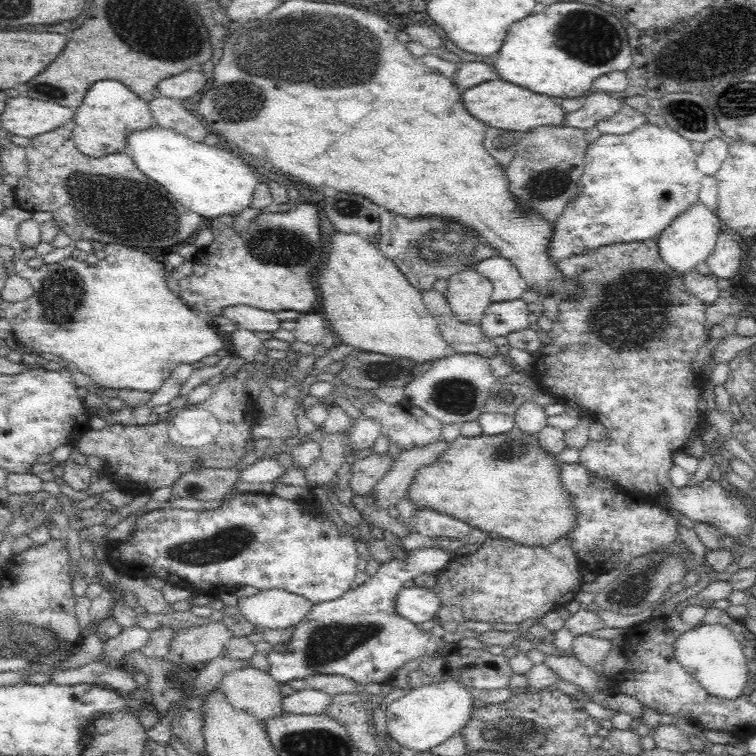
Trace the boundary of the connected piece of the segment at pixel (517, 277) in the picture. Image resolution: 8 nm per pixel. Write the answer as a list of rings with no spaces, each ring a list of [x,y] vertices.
[[[496,255],[482,260],[474,270],[492,282],[493,303],[521,298],[522,293],[529,289],[527,280],[520,275],[520,270],[502,256]]]

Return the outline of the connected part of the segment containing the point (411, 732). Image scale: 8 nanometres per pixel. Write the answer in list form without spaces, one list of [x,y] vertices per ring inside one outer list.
[[[450,680],[411,688],[406,696],[390,702],[384,712],[390,736],[402,747],[421,753],[430,751],[462,732],[476,709],[470,688],[462,685],[460,681]]]

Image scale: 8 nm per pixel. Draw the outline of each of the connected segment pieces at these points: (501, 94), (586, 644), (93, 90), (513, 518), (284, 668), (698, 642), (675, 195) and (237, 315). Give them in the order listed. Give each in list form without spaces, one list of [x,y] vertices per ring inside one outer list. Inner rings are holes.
[[[500,78],[468,87],[468,90],[460,94],[460,97],[462,97],[464,108],[472,117],[487,126],[502,130],[526,132],[537,126],[560,126],[566,113],[555,98],[533,93],[531,90],[513,85]]]
[[[587,634],[575,637],[572,644],[575,657],[595,671],[600,671],[602,661],[610,654],[614,645],[609,639]]]
[[[102,78],[93,82],[75,110],[71,121],[73,141],[78,152],[98,158],[124,150],[124,136],[132,130],[146,130],[155,120],[149,102],[134,94],[123,82]]]
[[[514,426],[508,432],[504,432],[504,434],[482,434],[473,437],[465,437],[460,434],[456,440],[450,442],[449,449],[442,453],[432,466],[422,468],[420,474],[416,474],[416,478],[409,486],[405,497],[412,500],[415,508],[424,508],[425,506],[426,508],[433,508],[434,510],[451,514],[454,518],[467,522],[471,527],[476,526],[480,530],[486,530],[488,533],[495,534],[495,536],[502,536],[526,546],[548,546],[559,538],[566,537],[577,525],[577,510],[573,505],[571,494],[563,487],[562,479],[560,479],[560,470],[562,470],[562,462],[559,460],[559,457],[556,454],[550,454],[548,450],[544,450],[544,447],[540,446],[537,436],[526,434],[517,426]]]
[[[420,548],[416,550],[411,550],[411,555],[404,560],[398,560],[393,558],[388,562],[382,563],[378,568],[374,576],[368,578],[366,582],[361,585],[356,586],[352,590],[345,592],[340,598],[335,598],[334,600],[319,602],[315,604],[308,612],[307,615],[294,626],[294,632],[290,639],[285,643],[280,643],[273,645],[272,650],[267,655],[268,662],[270,662],[270,675],[278,681],[280,684],[286,684],[292,679],[304,679],[306,676],[311,676],[314,674],[334,674],[338,676],[344,676],[345,678],[350,678],[354,680],[359,686],[368,685],[370,683],[380,683],[385,684],[388,681],[392,681],[396,676],[397,670],[401,669],[407,662],[410,662],[413,659],[429,657],[432,654],[435,654],[441,649],[446,649],[449,646],[449,643],[444,640],[442,633],[437,633],[435,630],[424,630],[418,626],[416,622],[412,622],[403,616],[400,616],[395,609],[395,598],[396,595],[400,592],[400,589],[403,589],[408,583],[411,583],[412,580],[421,573],[427,572],[436,572],[441,571],[455,556],[455,551],[449,551],[447,549],[436,549],[436,548]]]
[[[698,624],[675,642],[675,655],[684,670],[696,677],[696,681],[714,697],[720,699],[737,699],[747,685],[747,660],[742,645],[733,632],[721,624]]]
[[[649,120],[628,134],[601,134],[597,140],[590,142],[578,195],[565,207],[546,244],[551,266],[558,267],[568,258],[582,256],[614,243],[657,240],[680,214],[699,203],[704,173],[698,170],[697,158],[687,138],[668,126],[661,127]]]
[[[248,305],[228,306],[222,309],[220,318],[228,318],[238,328],[262,331],[272,334],[280,328],[281,320],[275,312],[254,308]]]

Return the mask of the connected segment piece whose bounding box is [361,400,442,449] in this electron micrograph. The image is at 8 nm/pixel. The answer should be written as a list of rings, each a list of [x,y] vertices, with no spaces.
[[[378,400],[361,407],[363,416],[371,416],[381,422],[381,432],[388,436],[389,442],[406,449],[424,446],[441,438],[442,423],[406,401],[400,405],[390,405]]]

